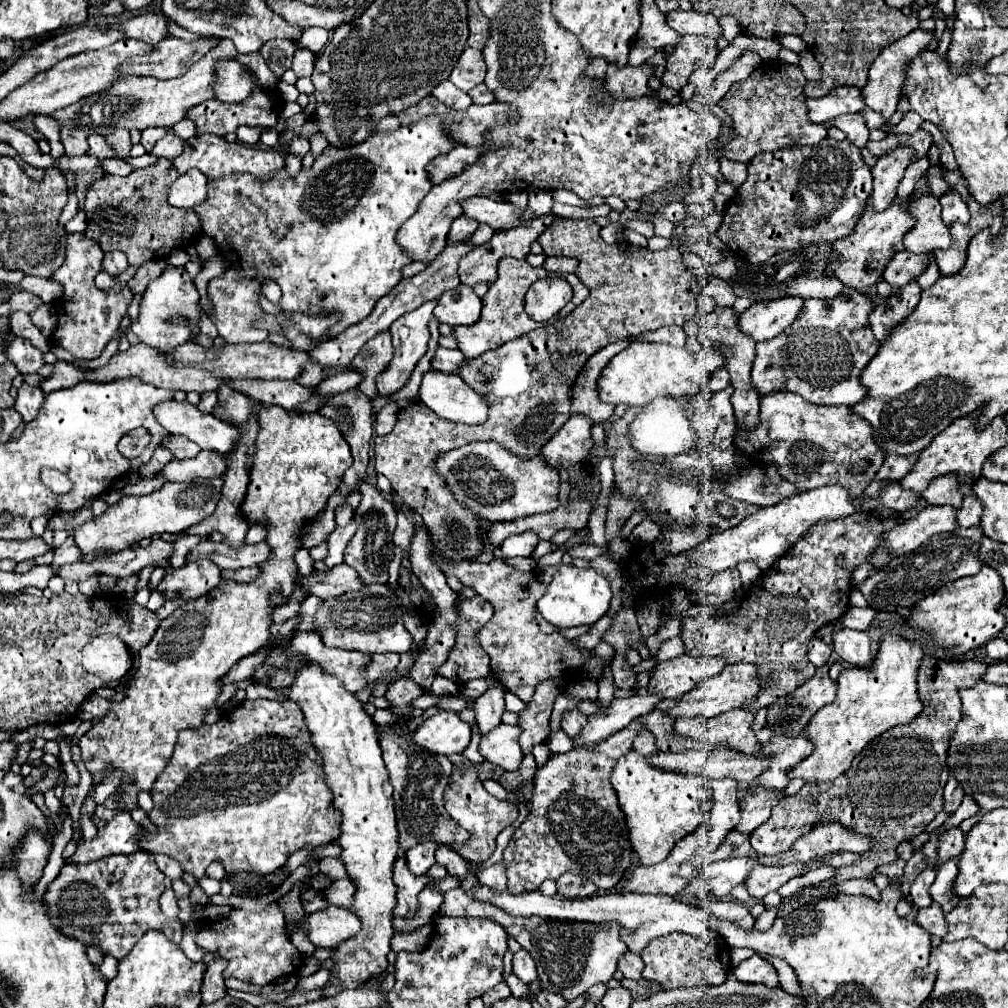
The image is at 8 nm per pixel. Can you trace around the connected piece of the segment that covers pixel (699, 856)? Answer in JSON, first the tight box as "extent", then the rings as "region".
{"extent":[622,778,740,896],"region":[[[724,778],[724,780],[710,780],[710,790],[712,790],[712,808],[708,812],[708,818],[698,826],[698,832],[688,834],[682,838],[682,842],[676,842],[674,850],[670,856],[654,866],[638,866],[630,880],[624,882],[622,892],[648,892],[648,894],[668,894],[668,896],[678,896],[684,886],[694,880],[700,870],[704,868],[704,860],[724,842],[728,832],[734,830],[734,826],[740,822],[740,808],[738,808],[738,782]]]}

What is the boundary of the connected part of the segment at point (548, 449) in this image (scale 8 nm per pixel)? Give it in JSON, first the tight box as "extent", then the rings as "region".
{"extent":[540,414,592,470],"region":[[[580,414],[570,416],[570,420],[540,450],[542,458],[546,458],[546,464],[558,470],[570,468],[576,462],[584,460],[592,450],[590,428],[592,424],[586,416]]]}

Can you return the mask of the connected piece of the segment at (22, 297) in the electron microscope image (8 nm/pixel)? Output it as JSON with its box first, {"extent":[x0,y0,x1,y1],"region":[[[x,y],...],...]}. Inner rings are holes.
{"extent":[4,292,42,312],"region":[[[18,292],[18,294],[12,294],[10,302],[4,304],[4,312],[14,312],[14,310],[24,310],[24,312],[34,312],[38,306],[42,306],[42,298],[32,294],[32,292]]]}

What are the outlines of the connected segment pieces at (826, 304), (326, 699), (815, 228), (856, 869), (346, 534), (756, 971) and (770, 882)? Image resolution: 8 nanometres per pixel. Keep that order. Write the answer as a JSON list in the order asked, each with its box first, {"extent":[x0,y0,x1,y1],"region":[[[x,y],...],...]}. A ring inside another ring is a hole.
[{"extent":[752,288,880,406],"region":[[[846,288],[836,298],[830,300],[810,298],[808,302],[804,302],[798,318],[792,322],[790,328],[786,328],[772,340],[756,344],[756,358],[752,362],[752,382],[758,394],[766,396],[776,390],[788,390],[800,394],[812,404],[826,404],[826,406],[854,406],[856,402],[860,402],[866,396],[866,388],[860,384],[860,372],[874,358],[880,344],[874,338],[868,324],[868,314],[872,310],[874,304],[870,298],[866,298],[856,290],[846,290]]]},{"extent":[284,664,398,990],"region":[[[308,664],[308,666],[304,666],[302,670],[298,670],[298,674],[296,674],[296,678],[294,678],[294,682],[292,682],[292,686],[286,688],[284,692],[290,696],[290,700],[296,700],[296,702],[298,702],[298,706],[302,708],[302,712],[304,712],[304,716],[306,716],[306,726],[310,728],[312,742],[314,742],[316,750],[320,752],[320,756],[322,756],[322,760],[324,760],[324,778],[326,778],[326,784],[330,786],[330,790],[332,790],[332,794],[334,794],[334,806],[342,812],[342,834],[340,834],[340,838],[338,838],[338,844],[342,846],[340,858],[342,858],[342,862],[344,862],[344,866],[346,866],[348,876],[350,876],[352,882],[356,884],[354,902],[352,902],[350,908],[354,910],[354,914],[358,914],[358,920],[362,922],[362,930],[360,930],[354,938],[348,938],[346,942],[340,942],[340,944],[336,946],[336,950],[332,952],[332,962],[334,962],[334,966],[332,966],[330,980],[328,980],[328,984],[326,984],[324,988],[342,988],[342,990],[346,990],[346,988],[358,988],[358,986],[362,986],[364,982],[368,982],[372,976],[378,976],[378,974],[382,974],[382,972],[386,970],[386,966],[388,966],[386,954],[390,952],[390,938],[394,936],[392,918],[394,918],[394,906],[396,906],[396,886],[394,886],[394,880],[392,880],[392,866],[394,866],[394,860],[396,860],[396,856],[398,856],[398,830],[396,830],[396,814],[394,814],[394,800],[392,800],[392,790],[394,790],[394,788],[390,786],[390,778],[388,778],[388,772],[386,772],[386,766],[384,766],[384,760],[382,760],[382,754],[380,754],[378,734],[376,734],[376,726],[374,726],[372,718],[364,712],[362,702],[360,702],[354,694],[350,694],[348,690],[344,690],[344,686],[342,686],[334,676],[322,672],[322,668],[320,668],[318,664]]]},{"extent":[716,138,872,262],"region":[[[824,138],[820,146],[794,146],[794,148],[782,148],[778,152],[766,152],[756,154],[748,162],[748,178],[746,182],[736,190],[736,194],[728,200],[720,228],[716,236],[722,240],[722,244],[728,246],[728,250],[750,262],[764,262],[772,258],[774,254],[782,250],[802,250],[806,246],[818,244],[818,242],[836,242],[844,236],[848,236],[858,218],[862,216],[862,210],[866,208],[866,202],[872,194],[872,172],[870,166],[860,156],[860,148],[856,148],[852,142],[836,142],[830,138]]]},{"extent":[750,658,988,884],"region":[[[934,658],[922,660],[918,668],[918,696],[922,698],[922,704],[924,704],[922,714],[918,714],[910,724],[890,728],[888,732],[872,740],[866,746],[866,750],[854,758],[854,764],[850,766],[850,770],[846,770],[846,774],[838,776],[834,782],[804,784],[798,794],[778,800],[778,804],[772,808],[770,820],[758,826],[750,834],[752,848],[758,854],[782,854],[798,840],[798,836],[806,834],[806,830],[814,828],[816,822],[820,822],[820,818],[826,816],[826,818],[842,822],[842,826],[854,830],[856,834],[874,838],[874,846],[870,846],[870,850],[862,854],[858,864],[854,864],[848,870],[836,868],[836,876],[834,876],[836,884],[850,878],[868,878],[872,870],[876,870],[878,866],[892,864],[898,858],[896,848],[900,846],[900,842],[910,840],[912,836],[918,836],[920,832],[924,832],[926,826],[934,820],[934,816],[942,812],[942,790],[948,780],[948,766],[946,766],[948,740],[960,720],[960,706],[962,706],[958,690],[964,686],[974,686],[978,680],[982,680],[980,676],[986,672],[986,668],[988,668],[986,664],[972,662],[972,660],[968,662],[946,662],[946,660],[934,660]]]},{"extent":[324,518,356,570],"region":[[[352,518],[352,522],[348,526],[344,526],[344,528],[336,526],[336,530],[330,534],[330,538],[328,538],[328,558],[324,560],[328,570],[342,562],[342,554],[344,554],[344,550],[348,546],[350,538],[354,536],[354,530],[356,530],[356,522]]]},{"extent":[732,954,778,988],"region":[[[754,954],[752,958],[740,962],[732,968],[732,976],[740,982],[748,984],[764,984],[770,988],[778,986],[778,974],[770,962],[766,962],[760,954]]]},{"extent":[744,860,814,898],"region":[[[814,860],[804,862],[804,864],[792,864],[792,866],[778,866],[778,868],[766,868],[758,866],[750,872],[750,878],[744,882],[748,894],[752,898],[762,898],[772,890],[778,890],[782,884],[786,884],[790,878],[796,876],[796,872],[802,872],[806,866],[810,866]]]}]

